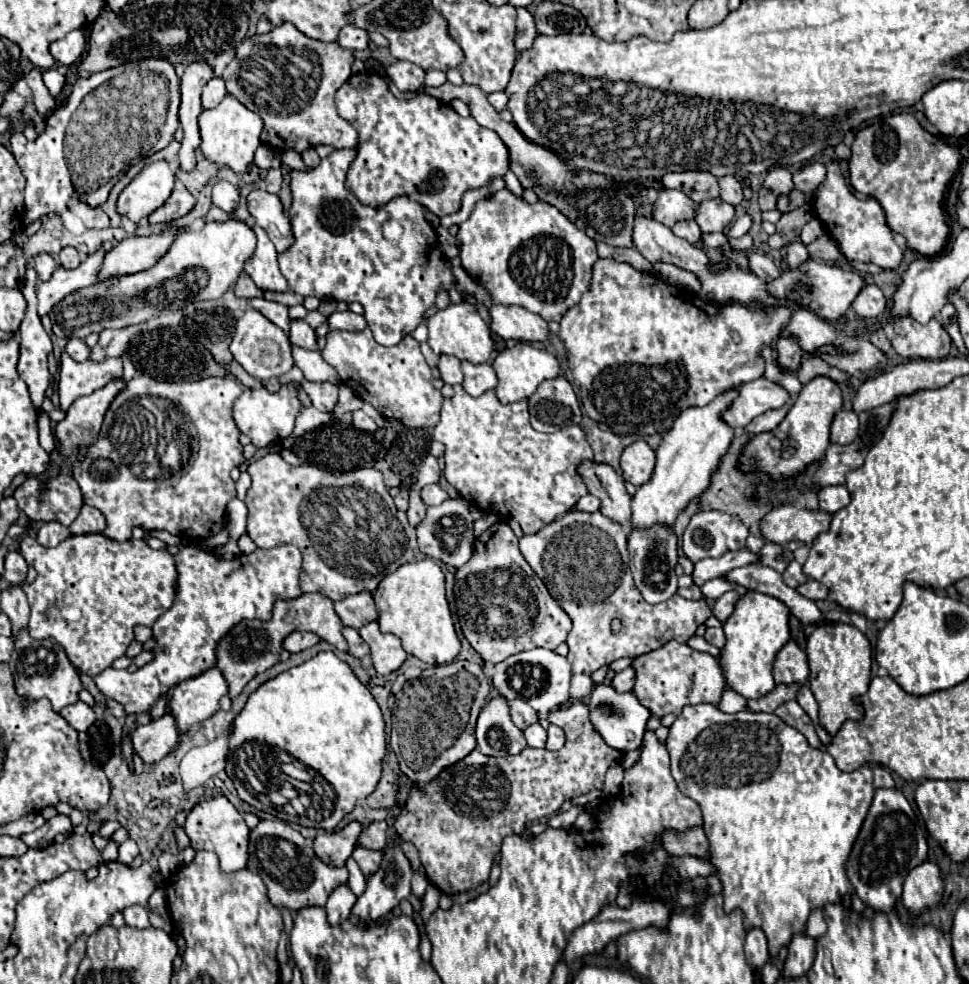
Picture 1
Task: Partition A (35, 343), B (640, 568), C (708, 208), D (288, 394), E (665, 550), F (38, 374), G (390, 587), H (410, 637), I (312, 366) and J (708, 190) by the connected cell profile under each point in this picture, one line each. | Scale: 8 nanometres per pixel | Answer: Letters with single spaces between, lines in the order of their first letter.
A F
B E
C
D
G H
I
J

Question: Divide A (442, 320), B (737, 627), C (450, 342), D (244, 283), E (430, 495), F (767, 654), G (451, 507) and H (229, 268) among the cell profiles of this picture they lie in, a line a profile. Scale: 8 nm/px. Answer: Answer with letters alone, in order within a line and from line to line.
A C
B F
D
E
G
H

